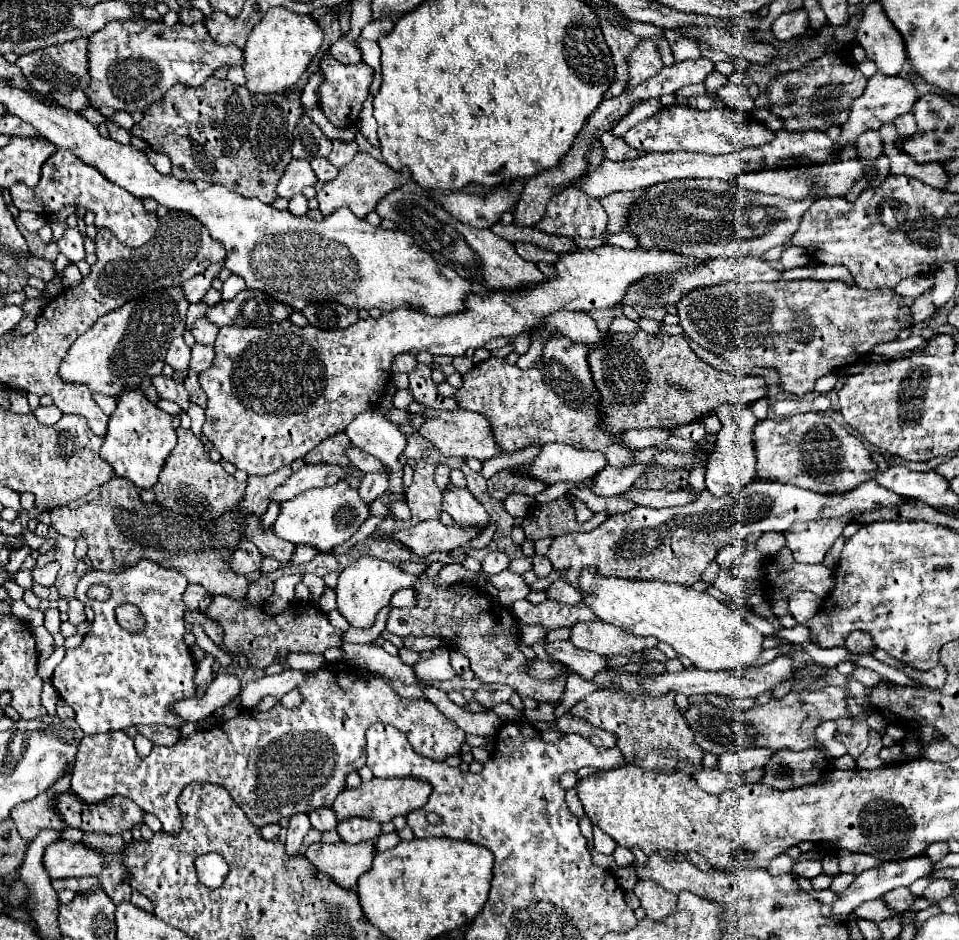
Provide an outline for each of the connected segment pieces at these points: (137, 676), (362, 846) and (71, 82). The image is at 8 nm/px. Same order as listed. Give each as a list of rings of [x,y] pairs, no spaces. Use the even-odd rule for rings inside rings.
[[[141,559],[133,567],[123,567],[121,571],[93,569],[81,575],[75,597],[93,609],[95,619],[89,633],[83,637],[83,643],[65,653],[65,659],[57,665],[51,681],[61,699],[75,709],[75,721],[85,735],[125,729],[139,723],[183,725],[183,721],[171,717],[167,705],[173,705],[179,699],[189,699],[197,693],[193,685],[195,661],[189,647],[183,643],[185,605],[181,595],[185,587],[187,579],[179,571],[165,569],[147,559]],[[91,585],[107,585],[111,597],[107,601],[91,599],[87,595]],[[125,603],[139,607],[145,617],[143,631],[127,633],[127,629],[117,623],[115,609]]]
[[[343,841],[331,845],[313,843],[305,857],[341,887],[357,889],[357,879],[373,867],[375,841],[363,841],[357,845],[347,845]]]
[[[87,37],[75,39],[75,41],[67,41],[63,45],[51,45],[51,47],[43,47],[37,49],[33,53],[21,55],[17,59],[17,67],[21,69],[23,77],[27,79],[27,83],[31,85],[31,89],[39,91],[39,93],[51,93],[51,91],[59,91],[59,93],[71,93],[75,89],[85,91],[89,87],[89,57],[87,57]]]

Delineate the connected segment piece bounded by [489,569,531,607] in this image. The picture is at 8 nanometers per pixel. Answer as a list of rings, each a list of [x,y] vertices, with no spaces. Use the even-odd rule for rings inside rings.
[[[509,569],[499,573],[499,575],[491,575],[489,577],[491,585],[497,587],[499,591],[499,597],[497,601],[505,607],[511,607],[517,599],[525,599],[529,595],[529,585],[525,583],[523,575],[517,575],[517,573],[511,573]]]

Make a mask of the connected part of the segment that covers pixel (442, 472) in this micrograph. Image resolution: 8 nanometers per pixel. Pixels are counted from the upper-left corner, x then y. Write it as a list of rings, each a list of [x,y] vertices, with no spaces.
[[[437,463],[437,467],[435,467],[435,483],[437,483],[439,489],[443,489],[449,483],[449,471],[451,469],[445,463]]]

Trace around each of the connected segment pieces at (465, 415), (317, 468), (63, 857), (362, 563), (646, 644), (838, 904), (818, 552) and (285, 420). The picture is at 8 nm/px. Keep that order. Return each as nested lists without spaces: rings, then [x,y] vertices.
[[[427,409],[427,423],[419,429],[419,433],[431,441],[441,455],[461,455],[461,457],[475,457],[479,461],[487,461],[491,457],[497,457],[503,453],[503,449],[497,445],[493,433],[493,427],[487,417],[475,411],[437,411],[437,409]]]
[[[309,463],[305,467],[301,467],[299,471],[295,471],[285,485],[281,485],[279,489],[275,489],[275,493],[271,495],[271,501],[279,501],[285,503],[297,495],[301,495],[307,489],[313,487],[329,487],[335,485],[337,481],[345,479],[349,473],[349,469],[339,467],[339,465],[331,465],[331,463]]]
[[[59,839],[45,849],[43,865],[51,879],[91,877],[107,867],[107,851],[91,849],[85,843]]]
[[[363,555],[359,559],[355,559],[349,567],[345,567],[339,573],[339,581],[337,581],[337,609],[345,615],[345,619],[353,625],[353,627],[371,627],[375,623],[377,613],[389,605],[393,593],[397,593],[399,589],[405,587],[413,587],[417,581],[417,575],[407,575],[403,573],[397,565],[383,561],[379,557],[371,557],[371,555]]]
[[[587,621],[571,629],[571,643],[599,655],[631,655],[655,647],[659,641],[655,637],[635,637],[603,621]]]
[[[911,857],[907,861],[893,861],[885,863],[879,869],[865,871],[855,877],[855,881],[839,895],[839,899],[831,905],[831,919],[847,917],[857,905],[863,901],[879,899],[887,891],[901,887],[901,885],[911,885],[915,879],[929,875],[931,873],[931,859],[927,857]]]
[[[847,517],[797,521],[783,535],[797,563],[821,563],[833,541],[843,533]]]
[[[601,245],[597,249],[575,249],[569,253],[559,253],[555,263],[555,277],[527,285],[515,291],[489,291],[487,295],[467,295],[465,309],[459,313],[449,313],[443,317],[431,317],[427,313],[401,307],[383,313],[379,319],[367,317],[349,325],[347,329],[317,329],[317,327],[297,327],[291,321],[273,323],[271,327],[221,327],[215,339],[215,359],[213,365],[199,373],[201,389],[207,393],[205,407],[205,439],[215,443],[215,449],[223,459],[235,463],[237,469],[249,475],[269,475],[283,465],[291,465],[295,459],[305,457],[315,445],[333,437],[365,409],[375,409],[385,383],[391,379],[391,359],[397,353],[411,349],[427,351],[431,355],[463,355],[467,349],[479,349],[495,337],[517,337],[521,333],[531,333],[539,321],[545,321],[551,313],[559,309],[567,311],[593,311],[607,309],[623,301],[629,287],[637,281],[653,275],[693,271],[707,261],[671,253],[661,249],[621,249],[613,245]]]

